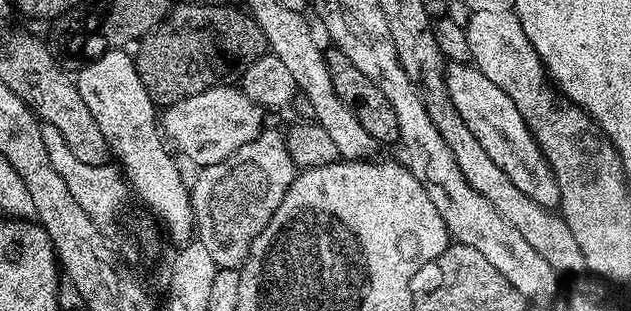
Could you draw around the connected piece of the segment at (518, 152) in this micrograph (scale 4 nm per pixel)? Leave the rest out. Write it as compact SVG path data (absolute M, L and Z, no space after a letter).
M449 62L445 68L445 83L451 104L455 104L455 112L463 116L463 124L471 128L471 136L479 140L483 152L487 152L487 156L491 156L491 160L495 160L495 164L507 172L507 180L511 180L519 192L526 194L537 205L544 208L560 207L559 184L519 108L515 108L515 100L511 100L503 88L487 80L487 76L483 76L483 72L469 62Z

